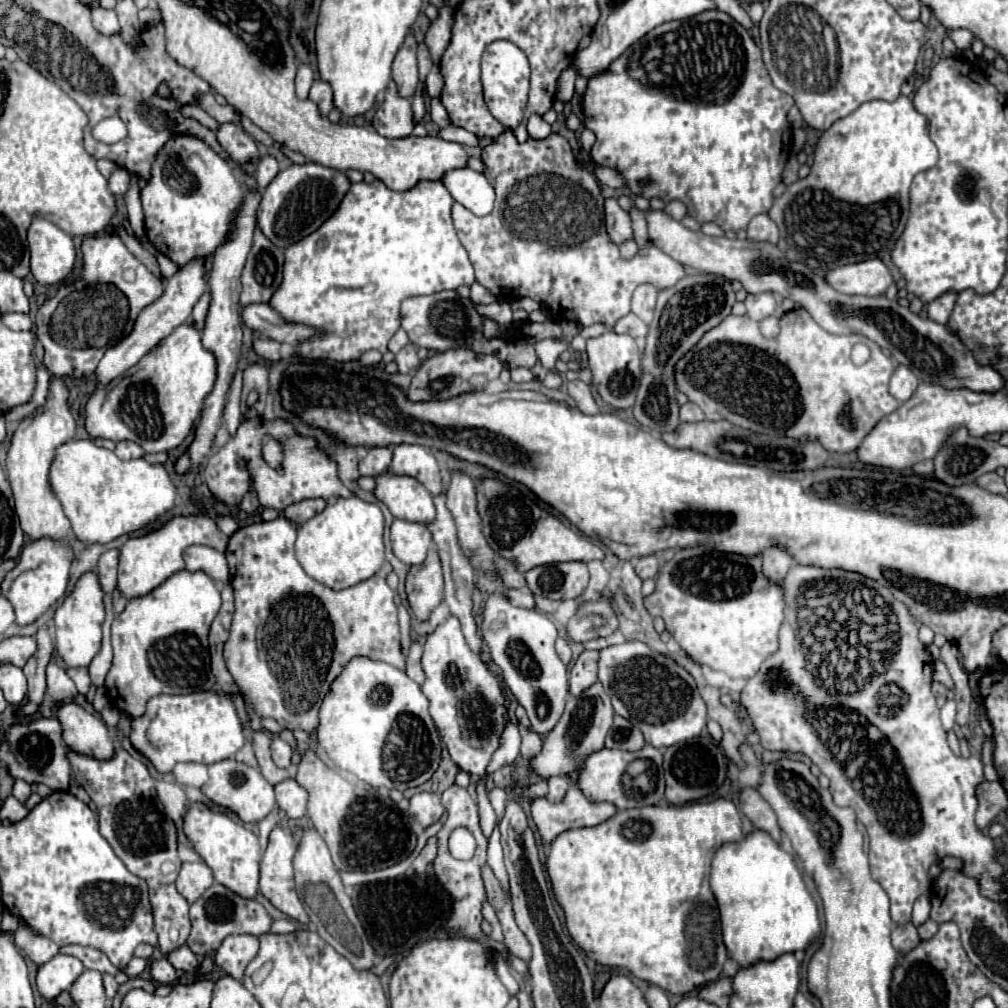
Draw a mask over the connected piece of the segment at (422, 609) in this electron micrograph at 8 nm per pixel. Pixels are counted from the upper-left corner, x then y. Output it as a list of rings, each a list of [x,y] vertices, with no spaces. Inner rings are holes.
[[[429,551],[421,565],[409,569],[405,579],[407,601],[419,621],[427,621],[433,609],[443,601],[443,571],[435,551]]]

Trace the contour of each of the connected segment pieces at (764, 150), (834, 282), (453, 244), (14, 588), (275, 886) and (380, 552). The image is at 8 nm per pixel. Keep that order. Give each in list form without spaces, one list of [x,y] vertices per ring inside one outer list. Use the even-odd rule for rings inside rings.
[[[705,11],[699,13],[695,17],[689,19],[681,19],[681,21],[669,21],[663,23],[659,27],[655,27],[653,31],[649,31],[645,37],[641,37],[637,43],[633,43],[623,55],[619,55],[605,73],[595,75],[587,81],[587,91],[581,97],[581,109],[583,109],[583,125],[587,129],[591,129],[595,133],[595,143],[591,147],[591,157],[595,163],[617,169],[625,183],[629,185],[633,195],[651,199],[651,197],[659,197],[665,203],[679,199],[681,203],[685,203],[687,207],[687,215],[697,219],[699,223],[707,223],[713,221],[717,223],[723,231],[739,231],[745,229],[747,223],[759,215],[759,213],[767,213],[775,201],[773,189],[781,183],[781,173],[785,167],[785,159],[787,155],[781,155],[781,151],[785,151],[791,143],[791,131],[789,131],[789,123],[787,123],[787,111],[793,107],[793,97],[779,91],[771,79],[769,73],[763,65],[761,59],[761,49],[755,45],[755,41],[751,39],[749,31],[745,27],[741,27],[733,17],[729,17],[723,11]]]
[[[867,259],[863,263],[853,263],[847,267],[837,267],[827,273],[827,281],[837,291],[847,295],[885,295],[893,283],[893,275],[881,259]]]
[[[375,179],[373,183],[351,183],[351,189],[339,203],[335,215],[307,235],[307,239],[285,249],[283,281],[269,299],[269,305],[287,323],[301,323],[321,331],[319,337],[295,345],[293,355],[307,359],[355,361],[369,349],[385,353],[389,339],[401,327],[399,307],[405,299],[475,283],[471,261],[451,223],[451,205],[453,197],[441,181],[423,179],[407,191],[393,191],[381,179]]]
[[[53,539],[31,541],[27,547],[23,547],[15,569],[11,569],[1,583],[1,595],[13,605],[17,625],[29,625],[37,621],[53,603],[65,595],[71,559],[71,549],[65,543]]]
[[[275,827],[269,833],[269,843],[261,861],[261,879],[259,879],[259,891],[285,915],[299,923],[309,923],[309,915],[305,913],[305,907],[295,891],[293,881],[293,867],[291,867],[291,855],[295,855],[295,833],[283,827]]]
[[[339,497],[299,527],[295,543],[297,561],[309,577],[331,589],[353,587],[373,577],[385,563],[383,523],[383,513],[375,503],[367,503],[359,497]]]

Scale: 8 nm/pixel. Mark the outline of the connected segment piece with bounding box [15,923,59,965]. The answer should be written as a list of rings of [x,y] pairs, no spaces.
[[[19,923],[19,929],[15,931],[15,945],[21,951],[25,951],[25,955],[35,965],[43,965],[43,963],[47,963],[51,957],[55,957],[59,953],[59,947],[51,939],[37,933],[35,929],[31,929],[25,923]]]

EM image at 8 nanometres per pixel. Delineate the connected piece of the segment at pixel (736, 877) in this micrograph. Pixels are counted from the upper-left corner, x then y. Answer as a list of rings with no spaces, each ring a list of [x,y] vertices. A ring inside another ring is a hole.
[[[753,829],[737,843],[723,843],[711,861],[711,889],[719,905],[723,941],[725,947],[741,967],[747,967],[759,959],[777,959],[783,953],[795,953],[805,949],[821,931],[817,905],[805,887],[803,875],[793,859],[769,833]]]

